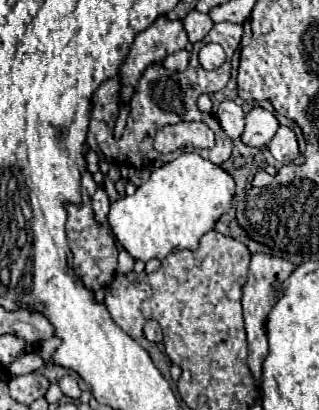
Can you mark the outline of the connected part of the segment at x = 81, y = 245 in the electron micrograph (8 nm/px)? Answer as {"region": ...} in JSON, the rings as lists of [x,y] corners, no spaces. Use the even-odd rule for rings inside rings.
{"region":[[[86,170],[82,174],[82,182],[80,182],[80,192],[82,192],[82,202],[80,204],[64,204],[64,210],[68,212],[68,220],[66,220],[66,234],[68,234],[68,246],[74,254],[72,258],[72,266],[76,276],[82,280],[82,284],[88,290],[100,290],[106,288],[112,280],[114,280],[114,272],[116,272],[116,264],[118,264],[118,248],[116,242],[110,234],[110,228],[106,224],[96,222],[94,218],[94,210],[92,210],[92,194],[96,192],[96,182],[92,178],[92,174]]]}

